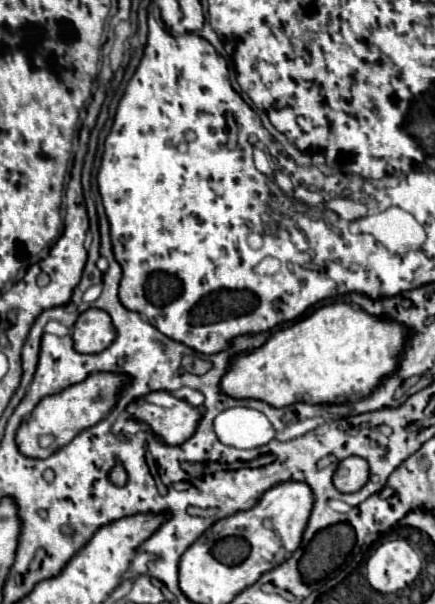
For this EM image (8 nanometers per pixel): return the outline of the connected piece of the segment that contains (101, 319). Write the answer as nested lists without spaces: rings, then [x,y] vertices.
[[[86,309],[72,329],[72,339],[78,353],[100,353],[116,339],[116,329],[102,309]]]

